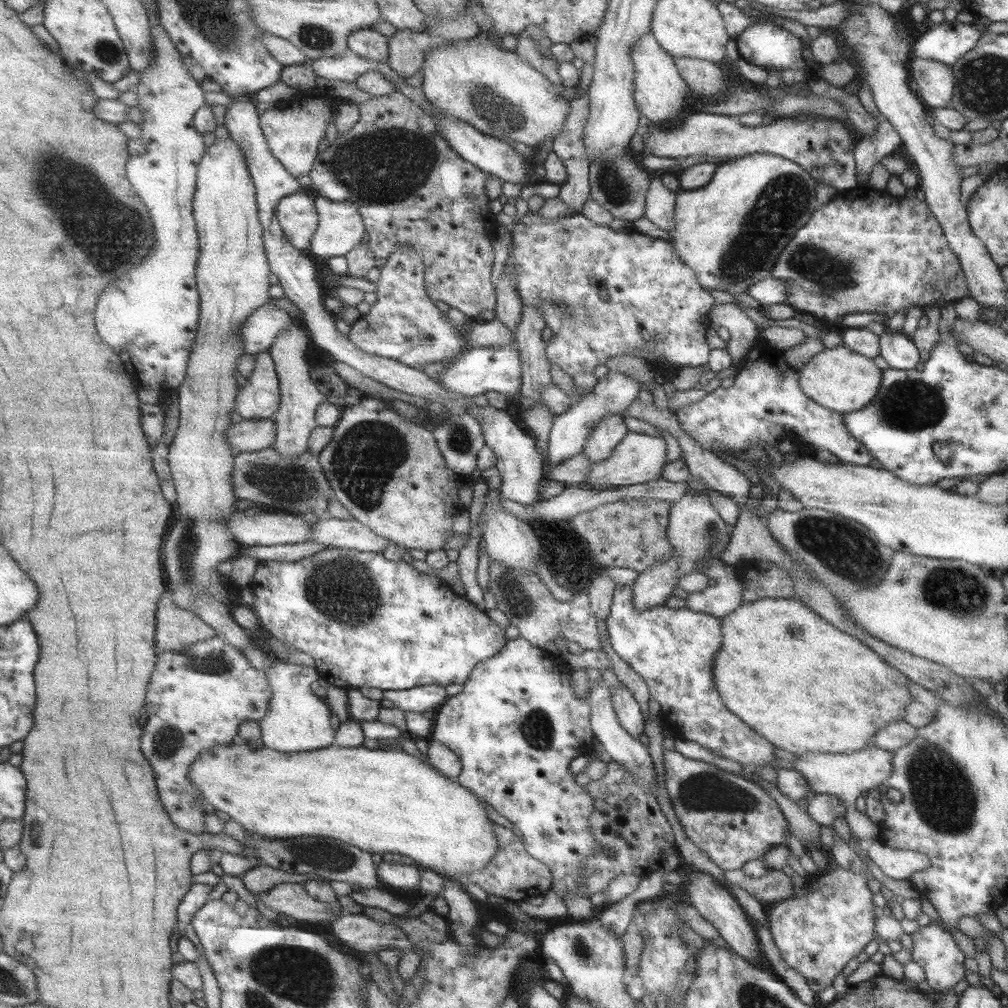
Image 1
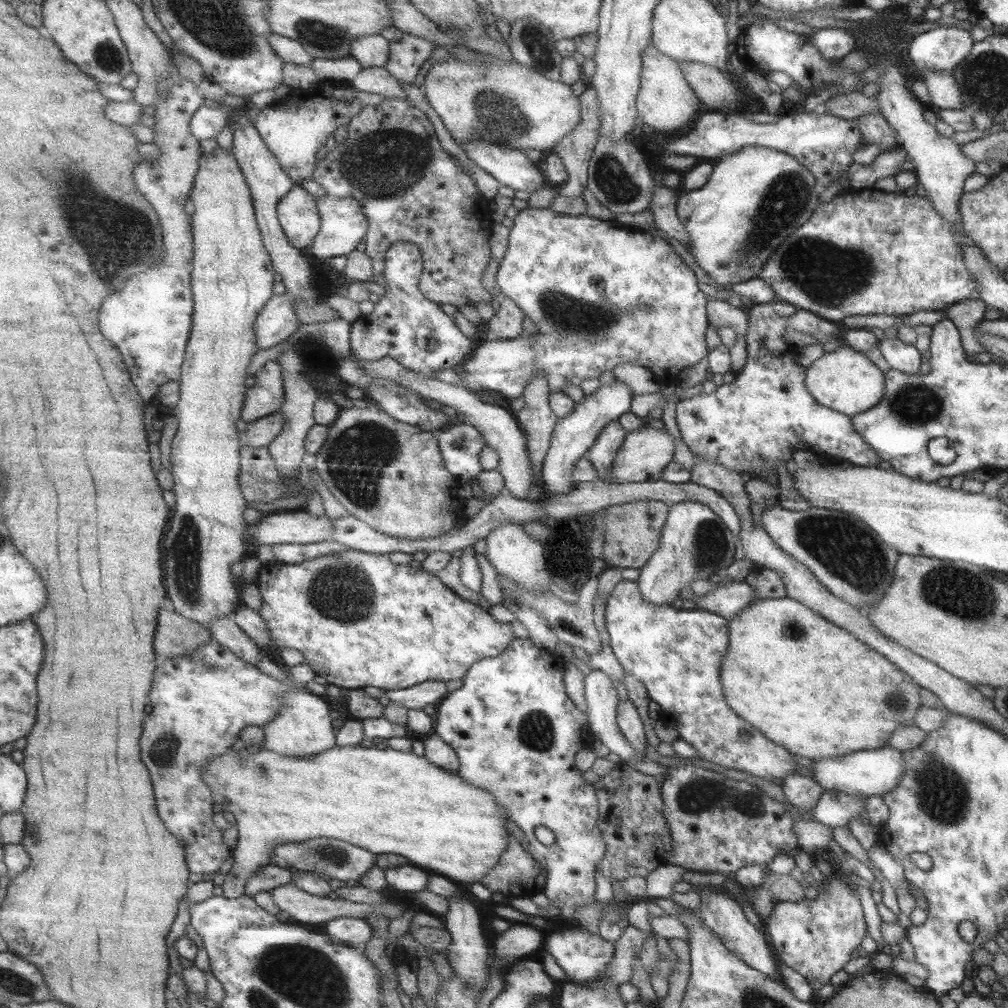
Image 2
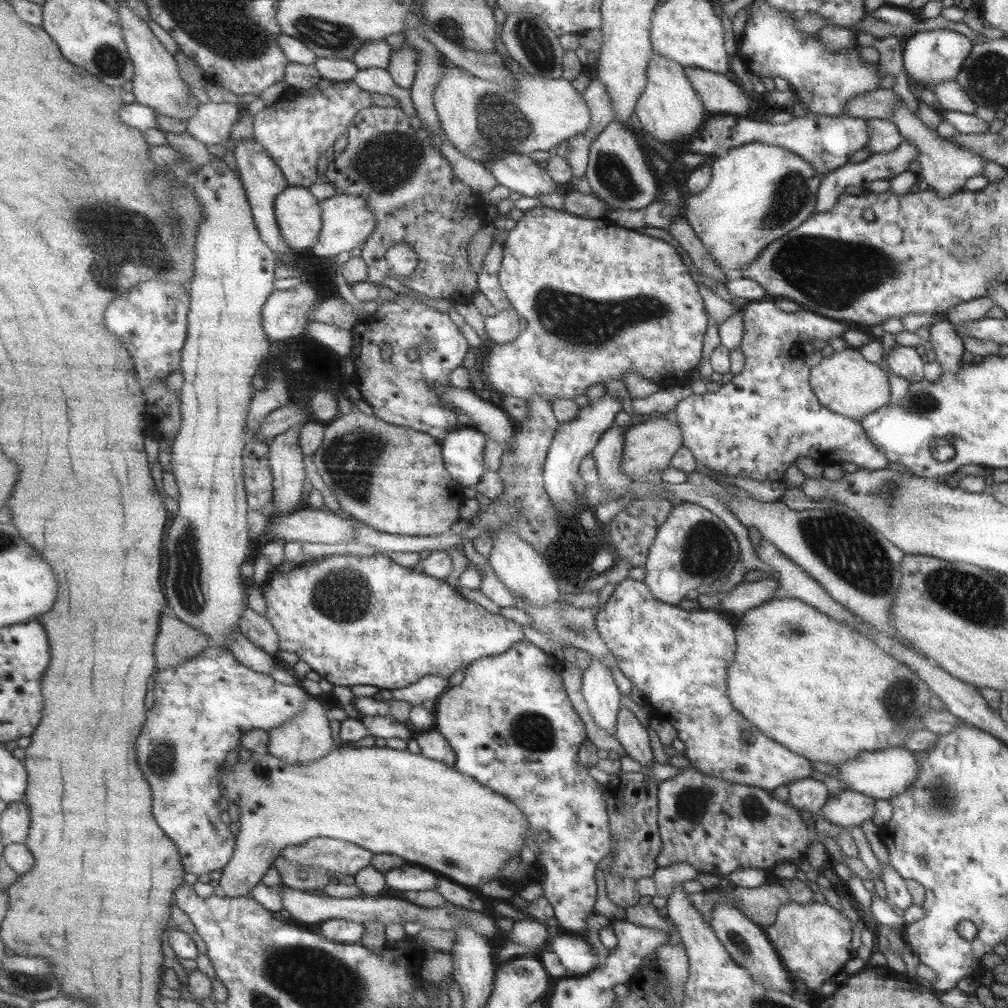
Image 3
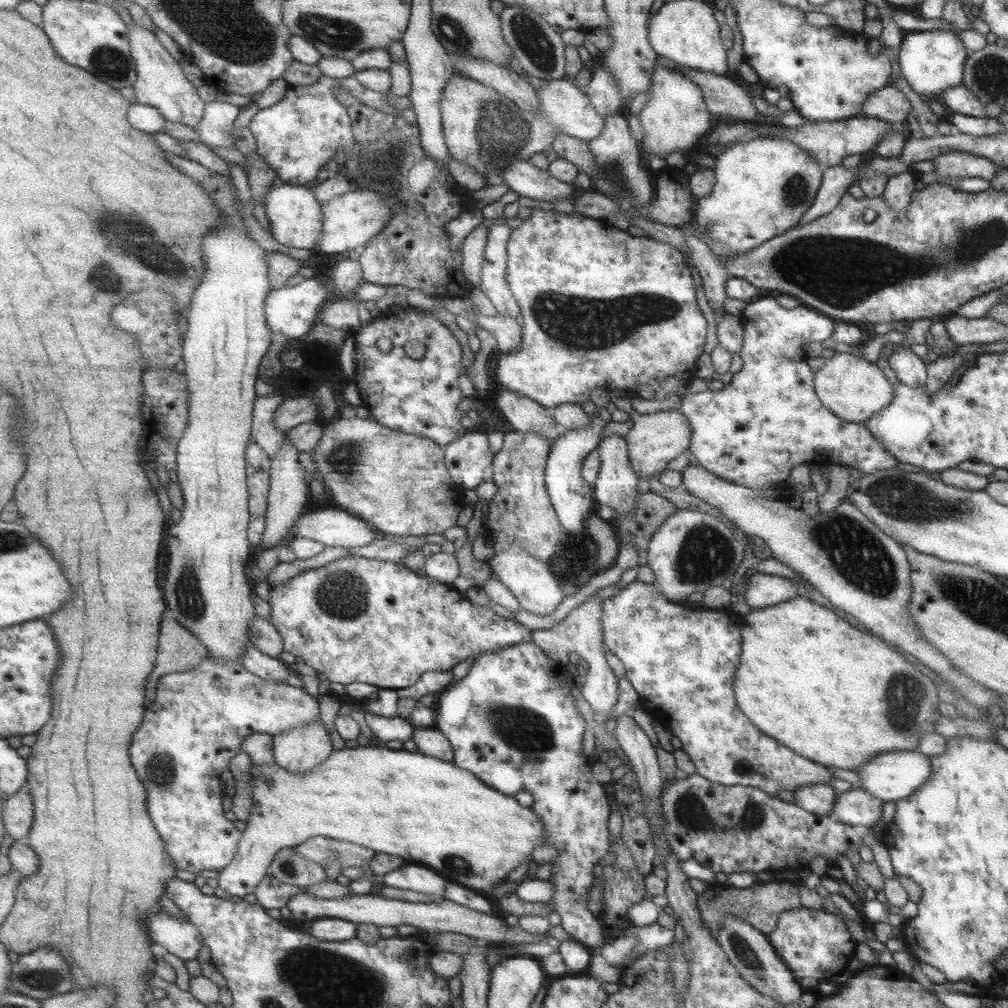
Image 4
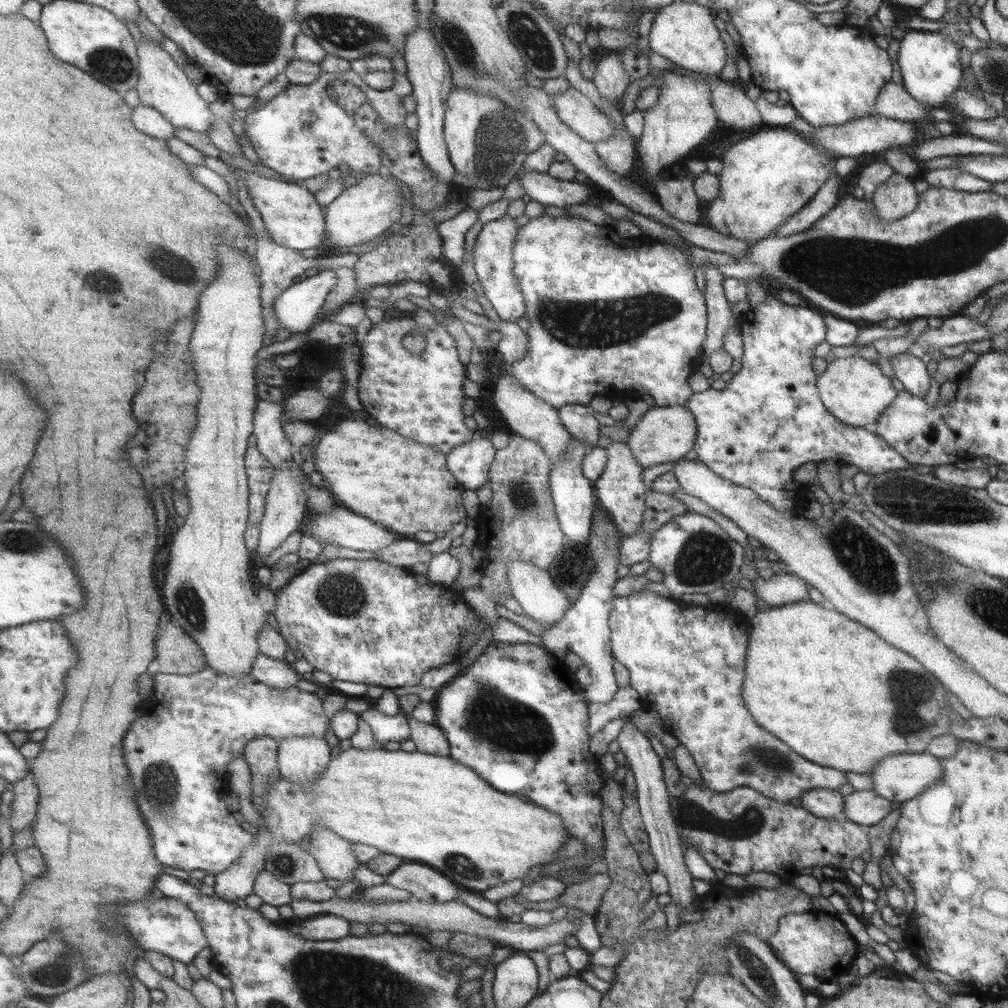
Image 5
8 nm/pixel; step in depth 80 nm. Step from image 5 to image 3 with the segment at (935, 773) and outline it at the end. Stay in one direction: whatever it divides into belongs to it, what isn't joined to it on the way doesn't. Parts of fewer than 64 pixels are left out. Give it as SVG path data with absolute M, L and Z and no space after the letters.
M897 746L873 752L862 752L855 760L848 760L834 767L840 773L833 777L833 782L839 779L844 782L843 786L847 790L853 790L873 799L884 800L905 792L916 780L920 769L914 753L905 747Z

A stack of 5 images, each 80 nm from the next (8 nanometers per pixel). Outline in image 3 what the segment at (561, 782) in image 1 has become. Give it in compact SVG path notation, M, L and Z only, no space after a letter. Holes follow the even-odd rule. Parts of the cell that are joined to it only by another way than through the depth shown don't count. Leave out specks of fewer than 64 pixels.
M527 639L520 640L509 648L503 654L497 656L487 656L479 658L478 661L473 661L467 668L463 670L464 677L461 683L457 686L447 688L441 693L438 698L438 707L436 711L436 726L435 728L443 735L443 738L449 743L455 755L454 767L463 774L471 775L478 783L494 790L495 794L501 794L505 800L509 800L511 804L519 808L520 812L528 822L528 837L536 843L540 848L540 855L536 855L537 864L542 864L545 869L545 880L542 883L543 896L548 900L553 909L553 917L558 920L559 926L563 930L567 930L576 936L586 936L587 932L587 916L593 913L593 904L595 904L595 879L593 870L597 868L597 863L608 852L610 852L610 830L608 828L608 814L606 811L605 800L601 794L602 784L597 783L587 771L588 768L583 766L578 759L577 749L586 738L584 724L576 710L569 702L566 695L563 683L562 674L564 662L557 661L553 656L541 651L534 644L531 644ZM544 830L548 834L548 841L543 842L540 837L540 832Z

